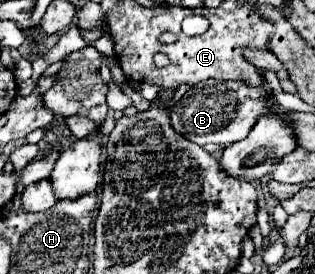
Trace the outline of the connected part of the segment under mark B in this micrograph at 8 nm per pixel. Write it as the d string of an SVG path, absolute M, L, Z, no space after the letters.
M245 79L201 81L195 87L189 87L189 91L181 97L181 101L171 109L171 123L181 135L185 135L185 139L197 145L217 143L227 147L249 135L259 117L263 117L269 111L273 97L275 91L267 83L261 87L251 87Z

